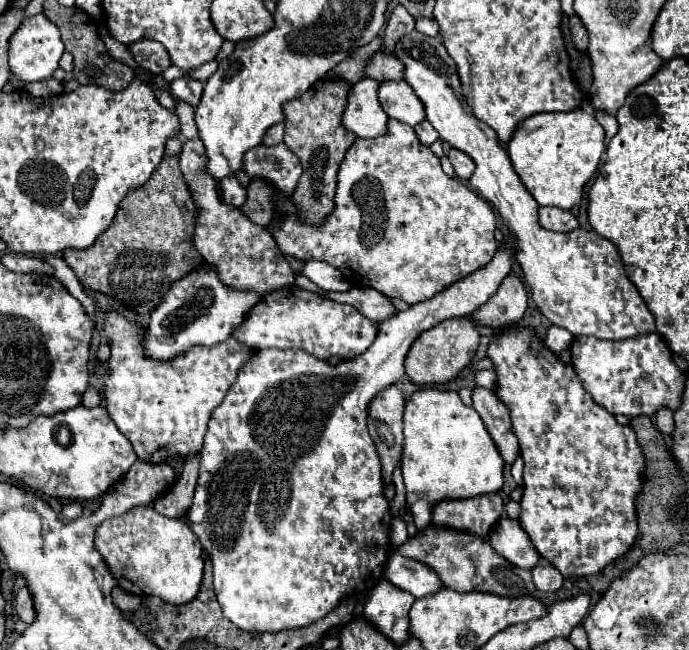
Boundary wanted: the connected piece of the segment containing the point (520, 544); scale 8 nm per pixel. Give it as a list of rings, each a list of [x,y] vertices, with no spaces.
[[[503,515],[497,525],[491,529],[489,533],[489,541],[493,545],[493,549],[503,555],[509,563],[523,567],[523,569],[533,569],[541,555],[537,553],[537,549],[533,547],[529,535],[521,529],[517,519],[509,519],[507,515]]]

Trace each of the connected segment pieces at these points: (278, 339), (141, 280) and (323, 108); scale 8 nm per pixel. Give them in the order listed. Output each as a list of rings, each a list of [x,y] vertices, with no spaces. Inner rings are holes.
[[[291,285],[263,295],[245,321],[235,329],[233,337],[253,349],[301,349],[317,359],[329,359],[333,355],[353,359],[367,351],[375,341],[377,325],[351,305],[333,303],[317,293]]]
[[[171,137],[151,179],[123,197],[109,229],[101,233],[89,249],[63,251],[63,259],[83,285],[121,299],[139,315],[153,311],[173,281],[185,277],[203,263],[201,253],[197,253],[193,245],[197,215],[193,195],[179,169],[179,151],[181,141]],[[189,255],[195,255],[195,263]]]
[[[317,81],[309,93],[289,101],[285,109],[285,145],[299,157],[303,165],[303,175],[293,193],[293,205],[299,213],[299,221],[307,225],[321,225],[335,209],[335,181],[337,169],[351,147],[355,135],[341,127],[341,111],[347,103],[347,91],[351,87],[343,81]]]

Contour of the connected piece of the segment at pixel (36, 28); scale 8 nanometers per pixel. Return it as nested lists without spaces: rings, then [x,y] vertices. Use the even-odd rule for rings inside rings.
[[[43,15],[29,17],[19,25],[19,29],[9,39],[9,67],[11,67],[11,73],[19,81],[23,81],[25,85],[35,83],[35,81],[45,81],[59,67],[59,59],[61,59],[63,51],[65,49],[63,49],[59,29],[53,23],[49,23],[49,19],[43,17]]]

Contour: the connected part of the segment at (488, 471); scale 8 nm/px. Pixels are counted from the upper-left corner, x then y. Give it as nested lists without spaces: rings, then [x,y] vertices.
[[[425,387],[417,389],[411,399],[405,405],[405,417],[403,417],[403,435],[405,435],[405,445],[403,445],[403,457],[401,457],[401,467],[403,467],[403,481],[405,481],[405,495],[407,495],[407,505],[415,517],[423,517],[431,511],[433,505],[445,499],[467,499],[467,497],[477,497],[485,493],[495,493],[503,487],[503,459],[489,437],[481,417],[473,407],[463,405],[459,395],[455,391],[443,391],[437,387]]]

